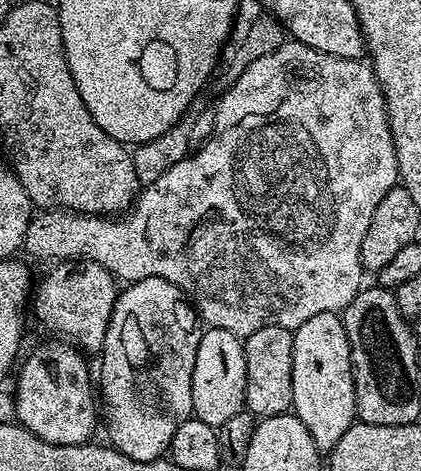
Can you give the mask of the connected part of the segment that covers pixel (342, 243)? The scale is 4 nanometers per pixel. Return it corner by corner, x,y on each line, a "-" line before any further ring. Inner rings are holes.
287,40
280,48
248,64
240,78
231,87
223,89
220,95
222,98
220,96
217,99
215,126
206,142
187,154
178,164
168,168
158,180
143,185
129,210
113,218
100,214
76,214
73,210
61,208
43,209
35,213
28,224
25,253
30,253
32,257
46,262
45,264
78,259
96,262
114,275
115,279
126,284
145,278
163,278
186,293
186,297
194,303
199,319
207,327
232,332
243,340
252,336
252,332
260,332
260,328
279,326
293,332
300,324
304,324
304,320
320,316
320,312
338,314
345,310
346,305
364,286
360,248
364,244
368,224
372,224
372,216
376,216
380,200
384,200
390,189
400,182
396,148
386,115
386,98
382,95
373,69
357,58
342,59
340,56
328,55
316,48

